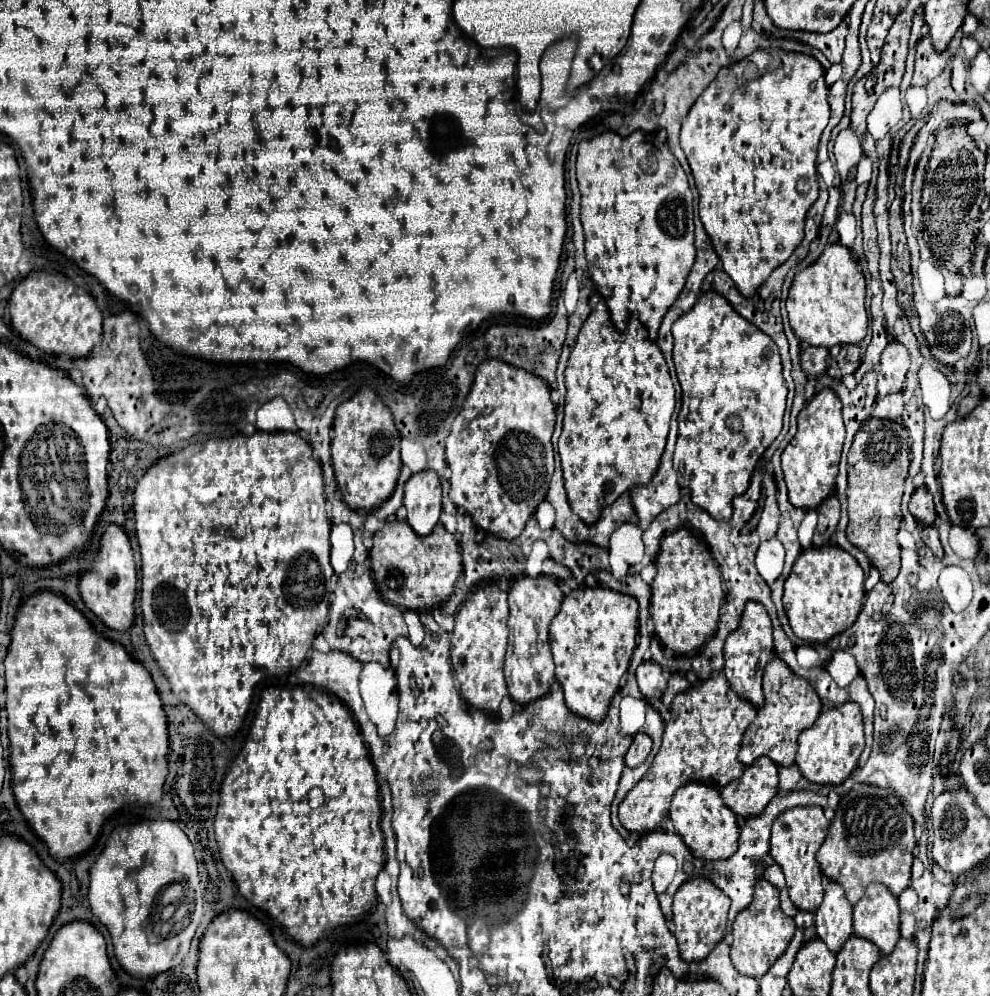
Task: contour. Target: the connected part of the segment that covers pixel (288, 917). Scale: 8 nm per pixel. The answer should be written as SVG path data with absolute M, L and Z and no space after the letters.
M296 686L296 688L266 688L264 690L264 694L262 694L262 700L260 700L260 706L258 706L258 712L256 712L256 718L254 718L254 724L252 724L252 728L250 728L250 736L248 736L248 740L246 740L246 744L244 744L244 748L242 748L242 752L236 756L236 760L232 762L232 766L230 766L230 770L228 770L228 774L226 774L226 778L224 778L224 782L222 782L222 790L220 790L220 806L218 806L218 814L216 814L216 822L214 822L214 834L216 834L216 840L218 840L218 848L220 848L220 856L222 856L222 862L224 862L224 866L232 872L232 876L234 876L234 882L236 882L236 886L238 886L238 892L246 898L246 900L250 900L254 906L258 906L258 908L262 908L262 910L266 910L282 928L284 928L284 932L294 940L294 942L298 942L300 946L304 946L304 948L310 948L310 946L314 946L314 944L318 944L318 940L326 934L326 932L332 932L334 928L338 928L338 926L344 926L344 924L354 924L354 922L360 922L366 914L370 914L372 912L372 908L376 906L376 888L374 888L374 884L376 884L376 876L378 876L378 872L384 868L384 834L382 834L382 828L380 828L380 814L382 814L382 808L380 808L380 796L378 796L378 784L376 784L376 770L374 770L374 764L372 764L372 760L370 760L370 754L368 754L368 750L366 750L366 746L364 746L364 742L362 742L362 734L360 734L360 728L358 728L358 724L356 724L356 720L352 718L352 714L350 714L350 710L348 710L348 706L344 706L344 702L340 702L340 698L336 698L334 694L328 694L326 690L316 690L314 686Z

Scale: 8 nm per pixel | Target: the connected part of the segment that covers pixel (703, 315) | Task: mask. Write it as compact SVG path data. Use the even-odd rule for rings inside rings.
M716 292L702 294L696 306L680 316L672 324L672 336L672 360L682 386L682 408L678 414L680 430L674 452L678 486L688 488L692 502L706 510L714 520L730 520L732 498L748 490L756 462L782 430L788 390L782 378L780 354L776 344L764 336L762 330L744 320L726 298Z

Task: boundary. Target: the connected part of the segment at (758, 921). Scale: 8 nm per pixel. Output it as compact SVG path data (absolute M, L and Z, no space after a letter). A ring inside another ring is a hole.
M764 878L760 882L756 882L756 894L754 894L752 904L744 912L740 912L740 916L736 916L736 920L732 924L734 942L730 948L730 960L740 974L752 976L756 980L760 980L768 972L768 968L784 954L784 950L788 948L788 944L796 932L794 920L788 918L780 910L778 892L780 890Z

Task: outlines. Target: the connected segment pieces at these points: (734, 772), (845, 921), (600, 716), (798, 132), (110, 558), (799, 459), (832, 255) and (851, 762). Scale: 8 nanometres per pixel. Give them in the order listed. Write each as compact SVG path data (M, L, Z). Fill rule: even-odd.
M714 672L708 680L676 694L670 720L666 722L662 746L654 758L652 768L644 778L626 794L620 804L620 824L638 834L658 830L668 816L670 800L674 792L690 782L702 782L706 786L722 788L728 782L740 778L744 766L736 760L742 734L756 718L756 708L748 700L742 700L724 678L722 672Z
M826 882L824 902L814 914L816 934L828 946L830 952L838 954L844 942L854 934L852 928L852 904L846 902L842 886Z
M578 588L564 598L560 612L550 624L550 648L556 664L556 680L564 690L566 706L592 722L604 720L612 696L618 692L620 678L630 666L638 634L638 602L634 596L618 594L610 588Z
M756 50L756 54L750 54L748 58L736 62L728 68L722 68L720 74L716 76L716 80L710 82L710 86L704 90L704 94L700 94L700 98L694 102L692 110L684 118L682 132L680 132L680 144L686 154L688 164L692 168L692 176L694 176L694 182L696 182L696 188L700 194L700 202L698 202L700 220L704 224L708 238L712 240L712 246L722 262L724 272L734 280L736 288L740 290L740 294L744 298L754 296L756 290L760 288L760 284L766 282L766 278L772 274L772 270L778 268L780 264L784 264L804 238L806 212L818 198L816 150L818 150L818 140L820 140L820 136L828 124L828 118L830 118L826 98L828 98L828 86L824 82L824 68L820 66L820 62L816 58L812 58L808 54L796 54L796 52L784 52L784 50Z
M108 526L106 534L100 540L100 552L94 562L94 568L80 576L80 594L88 610L92 610L108 628L126 632L134 624L134 600L136 600L136 562L130 548L128 536L120 526Z
M832 390L816 394L798 414L798 432L782 454L784 480L788 486L788 500L792 506L802 510L816 510L834 490L838 476L840 452L844 446L844 422L840 400Z
M828 244L824 254L806 270L798 272L790 288L786 308L790 328L798 340L810 346L858 344L868 334L868 314L864 306L866 280L858 270L850 250L842 244Z
M846 702L836 710L826 710L818 716L816 724L804 730L798 738L796 764L800 774L816 784L842 784L858 766L858 758L864 750L864 726L858 706Z

